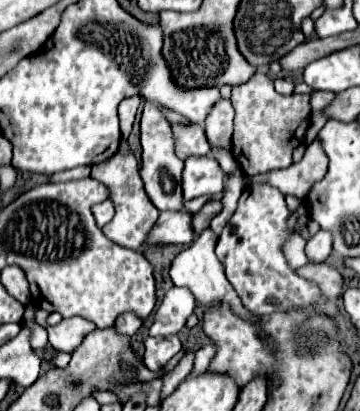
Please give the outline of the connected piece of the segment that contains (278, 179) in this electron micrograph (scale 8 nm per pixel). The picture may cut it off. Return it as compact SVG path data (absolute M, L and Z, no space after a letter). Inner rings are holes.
M312 142L298 164L288 166L284 170L274 170L270 174L258 174L254 178L244 176L244 183L245 186L254 182L270 184L278 188L282 194L294 194L296 198L304 200L306 194L310 192L310 186L314 186L314 182L324 178L326 166L328 166L328 158L322 146L318 142Z

